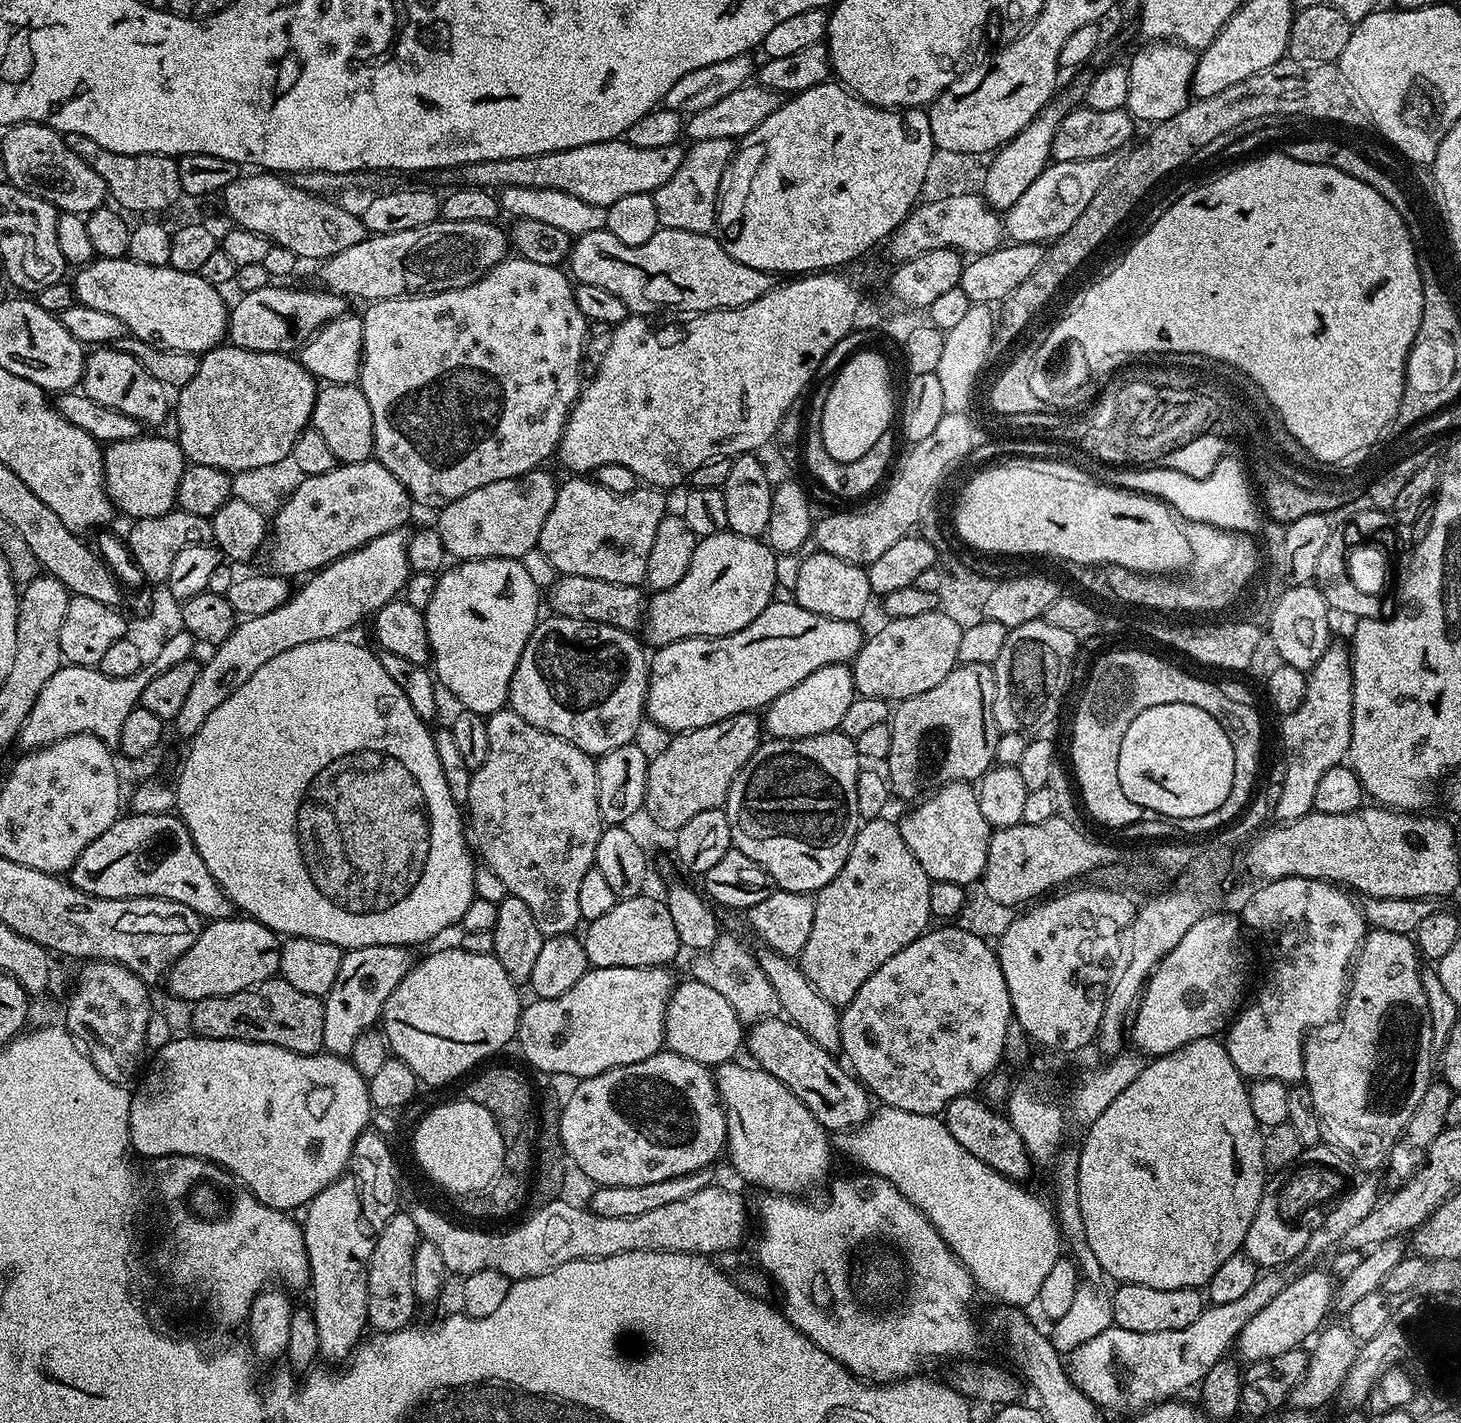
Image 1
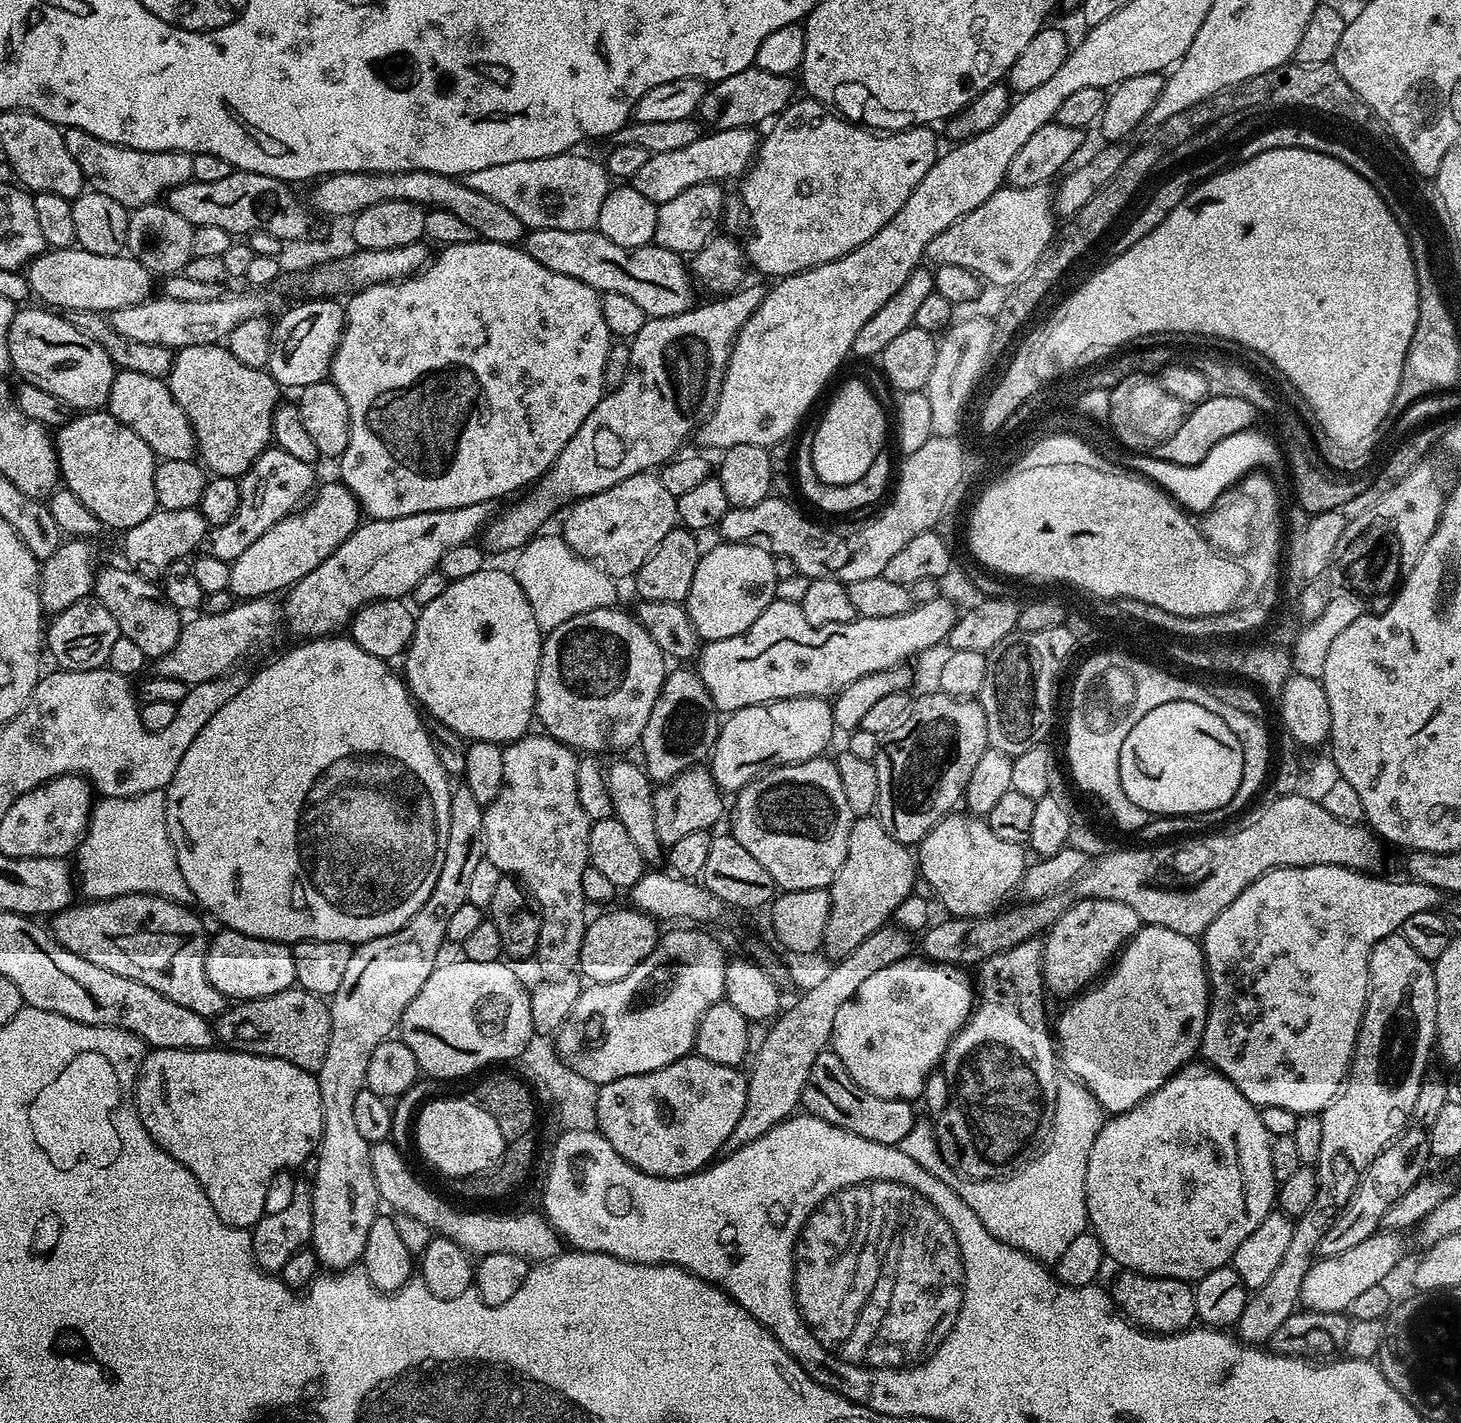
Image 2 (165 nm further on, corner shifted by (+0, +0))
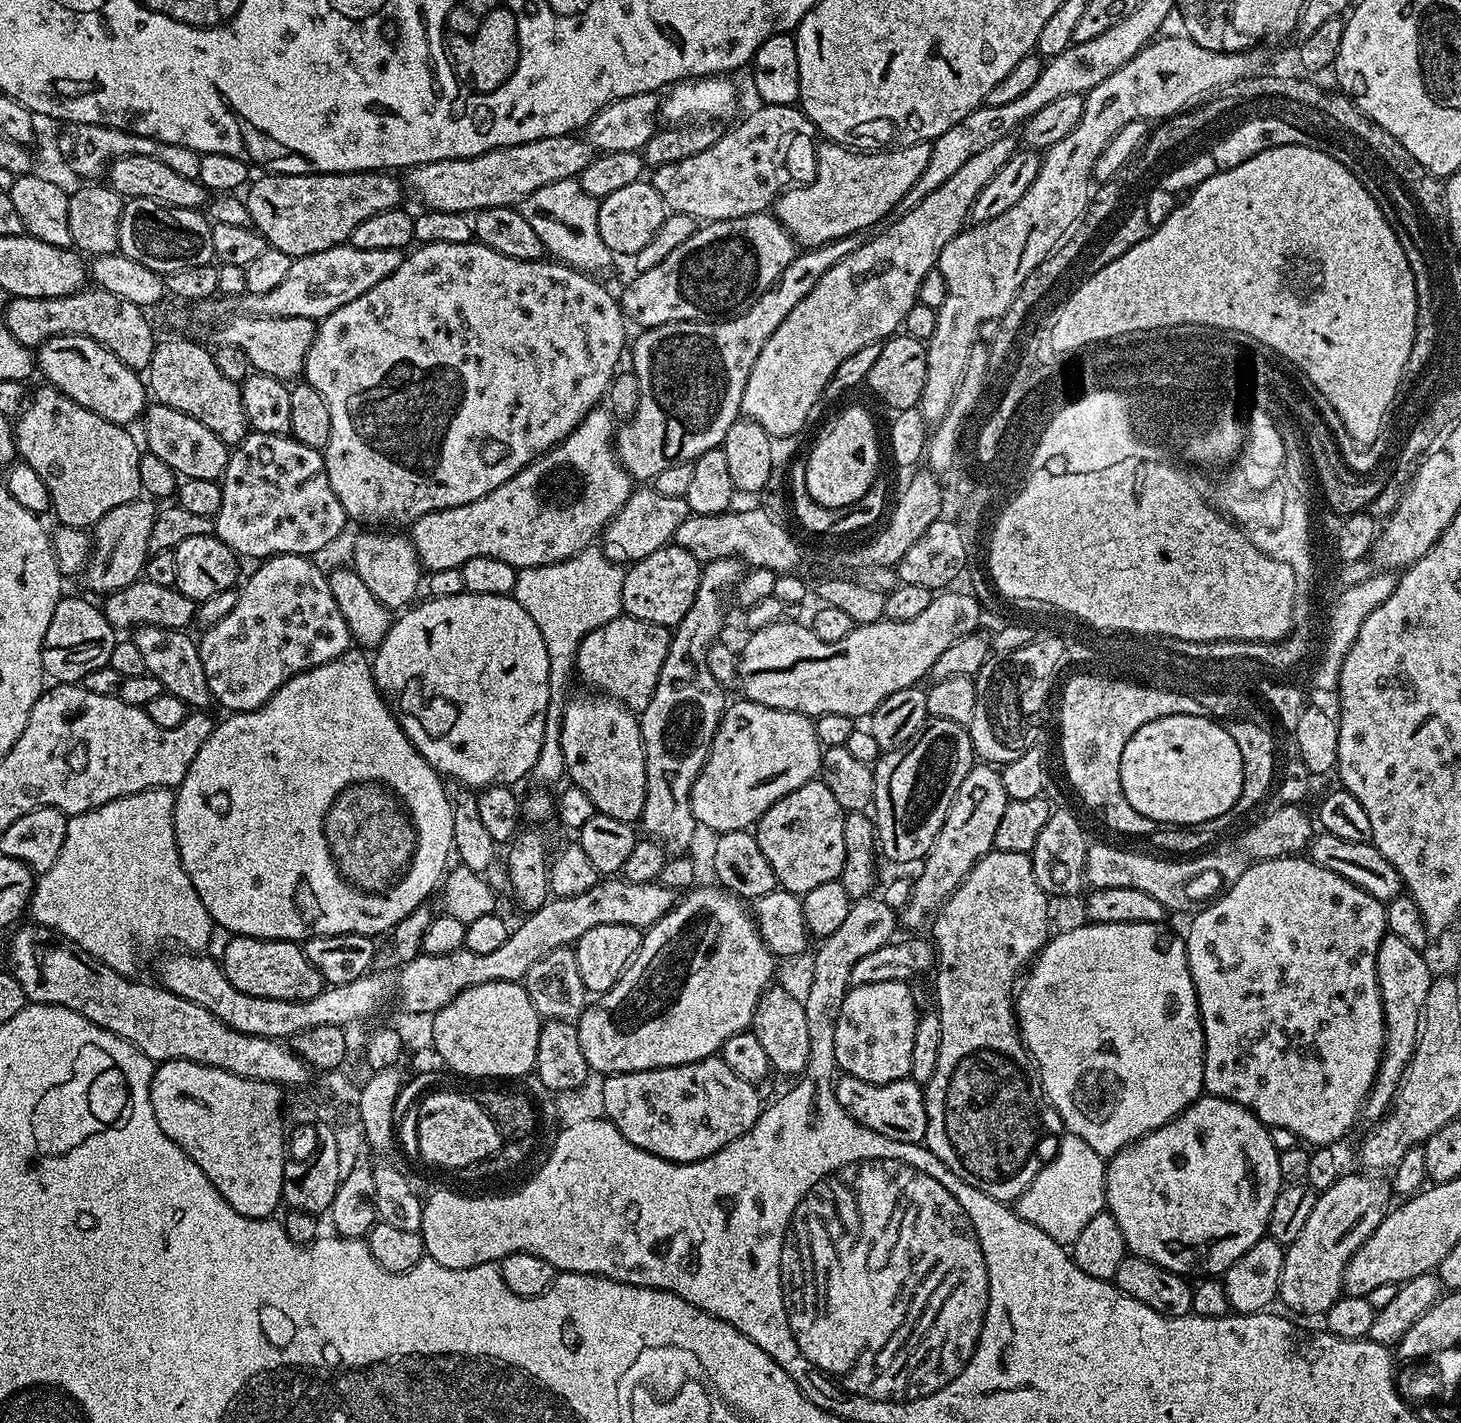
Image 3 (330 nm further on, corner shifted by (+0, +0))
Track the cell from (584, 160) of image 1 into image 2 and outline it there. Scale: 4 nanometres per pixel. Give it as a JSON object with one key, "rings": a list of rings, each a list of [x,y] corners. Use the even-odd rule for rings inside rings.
{"rings":[[[731,128],[730,130],[712,130],[700,135],[697,140],[690,142],[682,150],[666,150],[653,152],[648,160],[634,174],[630,186],[650,198],[657,206],[670,202],[682,190],[690,190],[690,186],[698,186],[702,182],[725,182],[724,180],[739,181],[752,167],[758,151],[758,136],[751,128]]]}

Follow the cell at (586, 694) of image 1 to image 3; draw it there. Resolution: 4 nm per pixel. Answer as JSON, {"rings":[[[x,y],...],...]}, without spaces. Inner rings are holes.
{"rings":[[[621,614],[582,638],[576,651],[575,675],[592,687],[589,689],[620,700],[631,712],[639,714],[650,706],[650,698],[654,698],[654,686],[658,686],[662,662],[666,662],[669,639],[669,629]]]}

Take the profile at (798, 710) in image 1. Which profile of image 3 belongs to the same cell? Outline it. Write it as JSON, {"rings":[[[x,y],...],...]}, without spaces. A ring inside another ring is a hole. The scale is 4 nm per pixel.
{"rings":[[[737,699],[737,704],[729,703],[724,709],[724,714],[720,718],[720,725],[714,734],[712,744],[708,748],[708,757],[702,766],[699,778],[694,782],[692,787],[692,813],[696,819],[697,825],[706,827],[712,831],[712,834],[722,832],[743,832],[751,829],[756,821],[762,818],[762,814],[766,810],[770,810],[770,806],[774,806],[774,802],[778,802],[778,798],[782,798],[786,794],[790,794],[794,790],[798,790],[798,786],[808,784],[811,780],[817,779],[820,770],[820,754],[821,747],[818,742],[818,734],[816,733],[816,725],[813,717],[804,716],[800,712],[787,712],[786,710],[778,710],[770,706],[762,706],[753,700]]]}

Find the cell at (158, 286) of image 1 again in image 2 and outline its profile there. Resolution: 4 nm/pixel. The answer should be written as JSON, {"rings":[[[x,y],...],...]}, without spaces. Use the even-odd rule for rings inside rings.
{"rings":[[[79,246],[44,251],[28,265],[26,275],[31,295],[52,310],[94,310],[111,314],[122,306],[137,304],[153,295],[153,273],[141,268],[131,256],[90,254],[90,250]]]}

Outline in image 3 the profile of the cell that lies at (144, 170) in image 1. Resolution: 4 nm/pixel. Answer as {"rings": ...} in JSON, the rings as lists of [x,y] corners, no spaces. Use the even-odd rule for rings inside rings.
{"rings":[[[65,123],[61,128],[64,129],[60,132],[60,156],[64,159],[65,166],[74,175],[81,176],[81,181],[99,181],[107,173],[108,166],[112,161],[123,156],[133,156],[134,154],[142,154],[146,158],[158,158],[158,162],[170,166],[170,170],[175,170],[177,174],[182,174],[182,178],[190,178],[191,180],[198,181],[198,169],[202,167],[202,162],[200,161],[201,153],[190,150],[186,146],[174,146],[170,142],[152,140],[148,136],[135,136],[133,132],[124,132],[120,128],[111,128],[110,126],[102,126],[101,124]]]}

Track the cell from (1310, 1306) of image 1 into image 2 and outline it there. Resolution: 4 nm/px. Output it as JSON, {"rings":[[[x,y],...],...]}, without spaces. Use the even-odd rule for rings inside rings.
{"rings":[[[1378,1230],[1370,1238],[1366,1238],[1366,1242],[1358,1242],[1358,1246],[1342,1250],[1342,1254],[1317,1259],[1302,1282],[1300,1304],[1313,1312],[1347,1313],[1354,1298],[1360,1297],[1370,1286],[1384,1284],[1387,1276],[1395,1270],[1396,1263],[1404,1252],[1400,1239],[1395,1232]]]}

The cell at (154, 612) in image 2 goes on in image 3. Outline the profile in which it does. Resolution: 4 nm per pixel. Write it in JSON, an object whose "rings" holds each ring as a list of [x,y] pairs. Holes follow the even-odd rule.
{"rings":[[[143,625],[131,633],[130,639],[142,650],[142,658],[146,658],[147,673],[163,684],[165,692],[182,698],[188,707],[196,710],[207,709],[211,705],[212,692],[206,682],[205,667],[202,666],[200,649],[195,639],[188,637],[187,631],[179,628],[155,628]]]}

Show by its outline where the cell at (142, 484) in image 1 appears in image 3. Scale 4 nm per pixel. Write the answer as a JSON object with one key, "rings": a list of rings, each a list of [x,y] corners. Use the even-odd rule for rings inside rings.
{"rings":[[[43,386],[36,393],[31,393],[26,407],[14,424],[16,433],[16,450],[19,459],[28,464],[46,482],[46,490],[52,499],[51,511],[56,512],[57,521],[66,526],[91,529],[114,506],[137,499],[142,489],[138,478],[138,462],[142,448],[136,445],[127,427],[110,422],[86,406],[78,406],[69,396],[61,396],[57,388]]]}

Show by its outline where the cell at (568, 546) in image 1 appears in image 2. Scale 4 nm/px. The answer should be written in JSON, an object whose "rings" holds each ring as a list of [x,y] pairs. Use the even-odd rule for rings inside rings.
{"rings":[[[639,472],[618,482],[618,486],[610,486],[610,490],[575,501],[563,516],[562,535],[566,546],[600,565],[613,578],[635,577],[654,546],[678,524],[676,497],[662,487],[659,475],[652,472]]]}

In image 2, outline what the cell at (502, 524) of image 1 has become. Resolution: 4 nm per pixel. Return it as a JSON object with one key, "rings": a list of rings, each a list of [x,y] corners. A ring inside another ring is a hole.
{"rings":[[[750,284],[727,296],[709,299],[709,304],[704,304],[701,308],[693,306],[677,316],[645,319],[642,330],[638,330],[638,334],[631,337],[632,349],[628,352],[628,373],[625,374],[624,381],[613,392],[611,389],[605,394],[598,406],[594,406],[594,410],[586,414],[586,422],[578,426],[578,434],[574,434],[574,438],[570,438],[570,442],[562,446],[562,454],[558,454],[548,471],[519,497],[521,500],[510,505],[508,512],[501,516],[493,515],[484,525],[482,544],[489,553],[515,553],[535,536],[541,535],[543,528],[540,527],[556,511],[559,513],[575,501],[598,494],[602,490],[610,490],[610,486],[618,486],[618,482],[634,474],[659,469],[661,464],[665,464],[683,449],[680,447],[691,436],[693,439],[700,425],[716,409],[736,336],[750,318],[750,314],[754,314],[754,310],[758,310],[764,300],[765,285]]]}

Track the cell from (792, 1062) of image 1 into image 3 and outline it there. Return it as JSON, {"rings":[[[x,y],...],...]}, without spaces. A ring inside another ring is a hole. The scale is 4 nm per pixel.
{"rings":[[[841,1075],[834,1084],[838,1106],[850,1114],[864,1128],[874,1130],[894,1142],[918,1144],[926,1134],[926,1106],[924,1105],[924,1090],[910,1078],[895,1080],[885,1084],[862,1082],[862,1078]]]}

